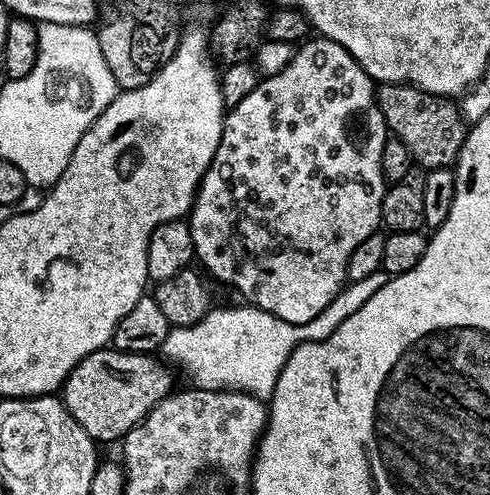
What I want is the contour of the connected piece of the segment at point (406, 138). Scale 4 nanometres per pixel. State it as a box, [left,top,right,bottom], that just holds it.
[377,83,467,169]

